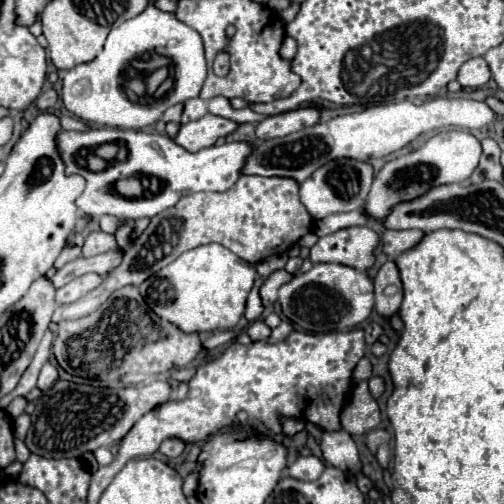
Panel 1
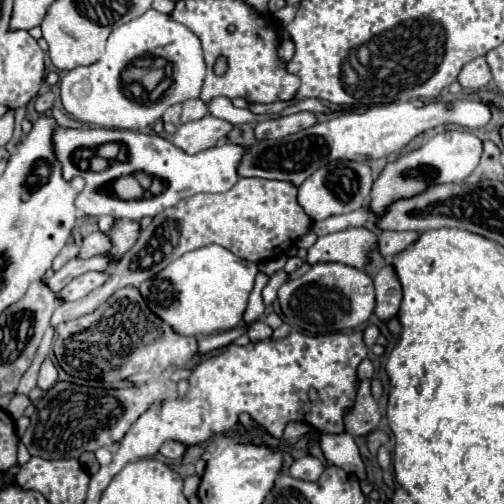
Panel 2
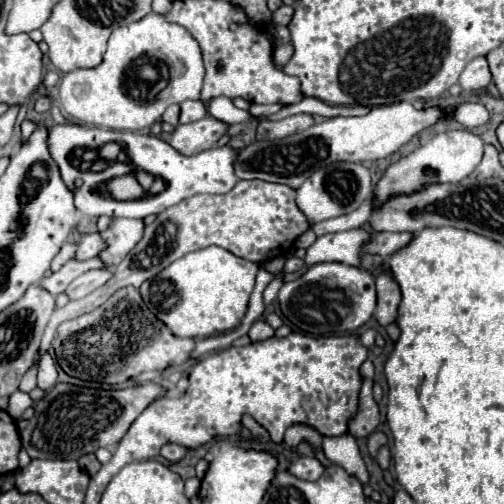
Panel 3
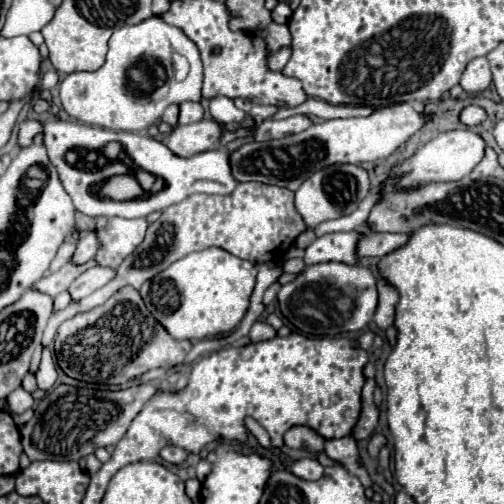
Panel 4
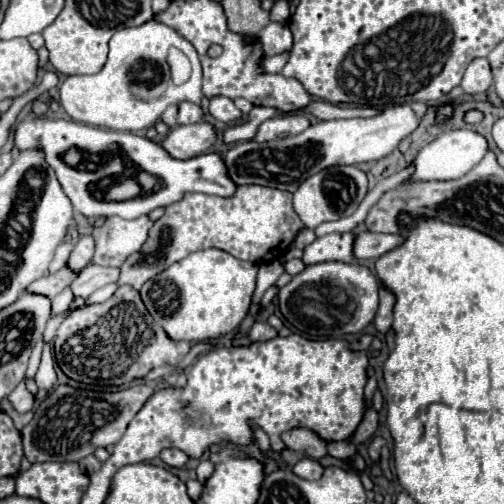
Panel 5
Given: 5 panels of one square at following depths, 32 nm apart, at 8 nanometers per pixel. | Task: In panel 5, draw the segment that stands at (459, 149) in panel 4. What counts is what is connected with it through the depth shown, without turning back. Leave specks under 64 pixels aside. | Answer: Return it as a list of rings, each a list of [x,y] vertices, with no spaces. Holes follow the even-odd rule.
[[[474,130],[444,132],[434,142],[422,146],[422,150],[418,152],[418,156],[414,160],[414,164],[416,164],[414,178],[416,180],[454,180],[454,178],[460,178],[460,176],[468,174],[484,158],[486,152],[488,152],[486,138]]]

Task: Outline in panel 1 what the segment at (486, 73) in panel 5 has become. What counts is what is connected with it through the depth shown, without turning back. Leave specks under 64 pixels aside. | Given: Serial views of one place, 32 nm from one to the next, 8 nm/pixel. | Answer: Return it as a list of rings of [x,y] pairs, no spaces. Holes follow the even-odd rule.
[[[472,58],[464,62],[458,72],[458,82],[462,84],[462,88],[476,90],[476,88],[486,86],[488,80],[490,80],[490,68],[484,58]]]

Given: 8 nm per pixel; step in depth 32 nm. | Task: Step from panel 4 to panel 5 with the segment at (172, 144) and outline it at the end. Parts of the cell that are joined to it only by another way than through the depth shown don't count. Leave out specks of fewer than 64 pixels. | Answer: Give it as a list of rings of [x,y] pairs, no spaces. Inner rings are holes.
[[[196,122],[188,126],[172,128],[160,146],[176,160],[188,160],[206,152],[216,140],[216,132],[206,122]]]

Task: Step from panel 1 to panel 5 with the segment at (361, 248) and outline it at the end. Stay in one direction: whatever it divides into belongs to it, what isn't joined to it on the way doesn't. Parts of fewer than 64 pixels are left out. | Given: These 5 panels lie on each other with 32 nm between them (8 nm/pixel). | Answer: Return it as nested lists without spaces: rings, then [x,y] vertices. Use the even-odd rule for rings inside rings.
[[[354,232],[346,234],[326,234],[322,238],[316,238],[310,246],[304,248],[302,262],[306,266],[318,264],[318,262],[328,262],[328,260],[338,260],[338,262],[352,262],[352,240]]]

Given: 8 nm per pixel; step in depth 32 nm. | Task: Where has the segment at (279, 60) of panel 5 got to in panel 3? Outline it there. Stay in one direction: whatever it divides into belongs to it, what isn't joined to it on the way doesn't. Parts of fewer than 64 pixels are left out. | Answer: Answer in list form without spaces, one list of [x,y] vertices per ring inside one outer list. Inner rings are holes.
[[[282,44],[282,46],[278,46],[278,48],[274,50],[274,56],[272,56],[274,66],[276,66],[276,68],[284,68],[284,64],[290,60],[292,52],[294,52],[294,50],[292,50],[290,44]]]

